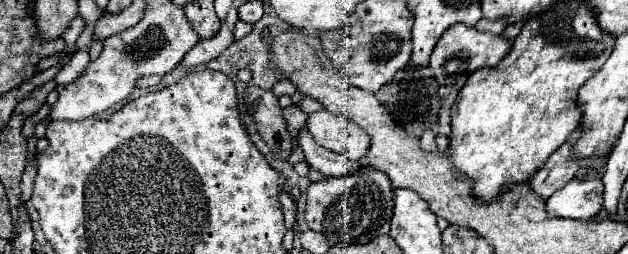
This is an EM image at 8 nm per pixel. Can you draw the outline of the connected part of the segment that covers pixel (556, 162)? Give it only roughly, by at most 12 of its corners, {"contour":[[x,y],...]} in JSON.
{"contour":[[565,142],[535,172],[531,188],[543,200],[563,188],[579,166],[599,170],[601,160],[577,162]]}

